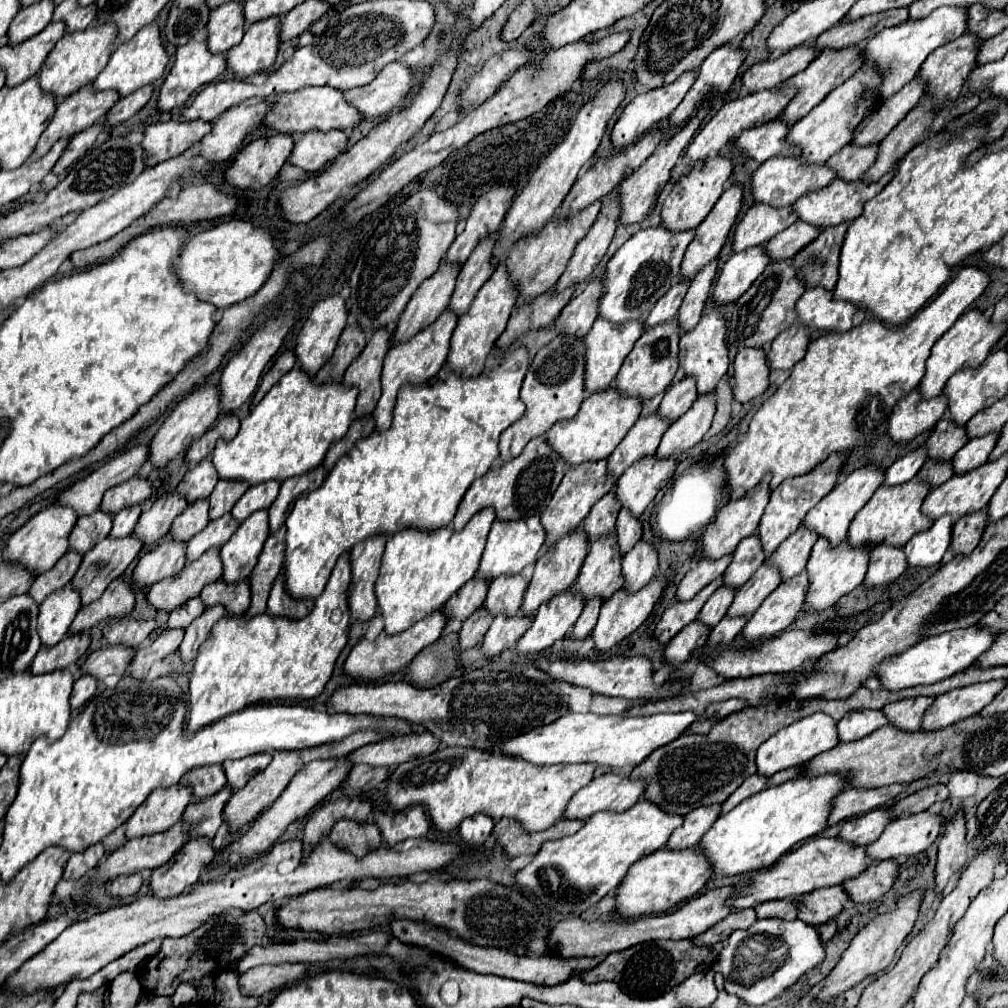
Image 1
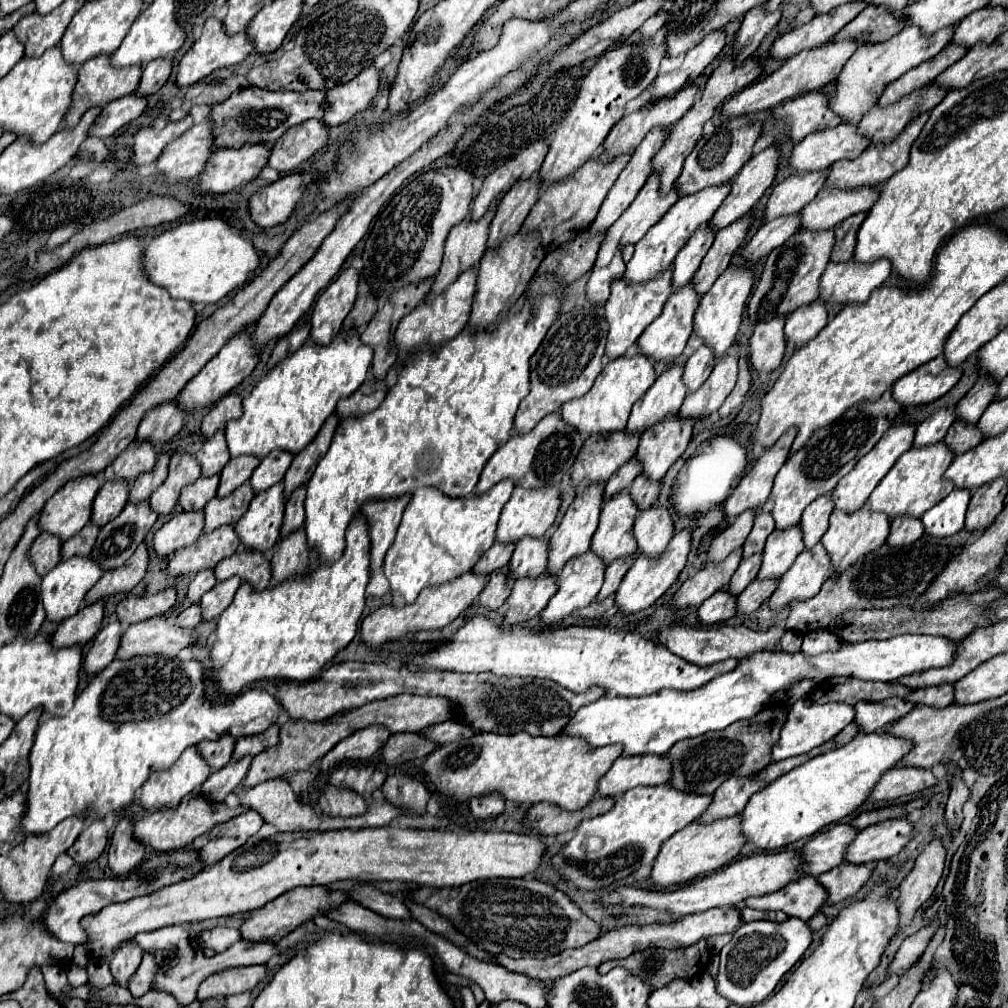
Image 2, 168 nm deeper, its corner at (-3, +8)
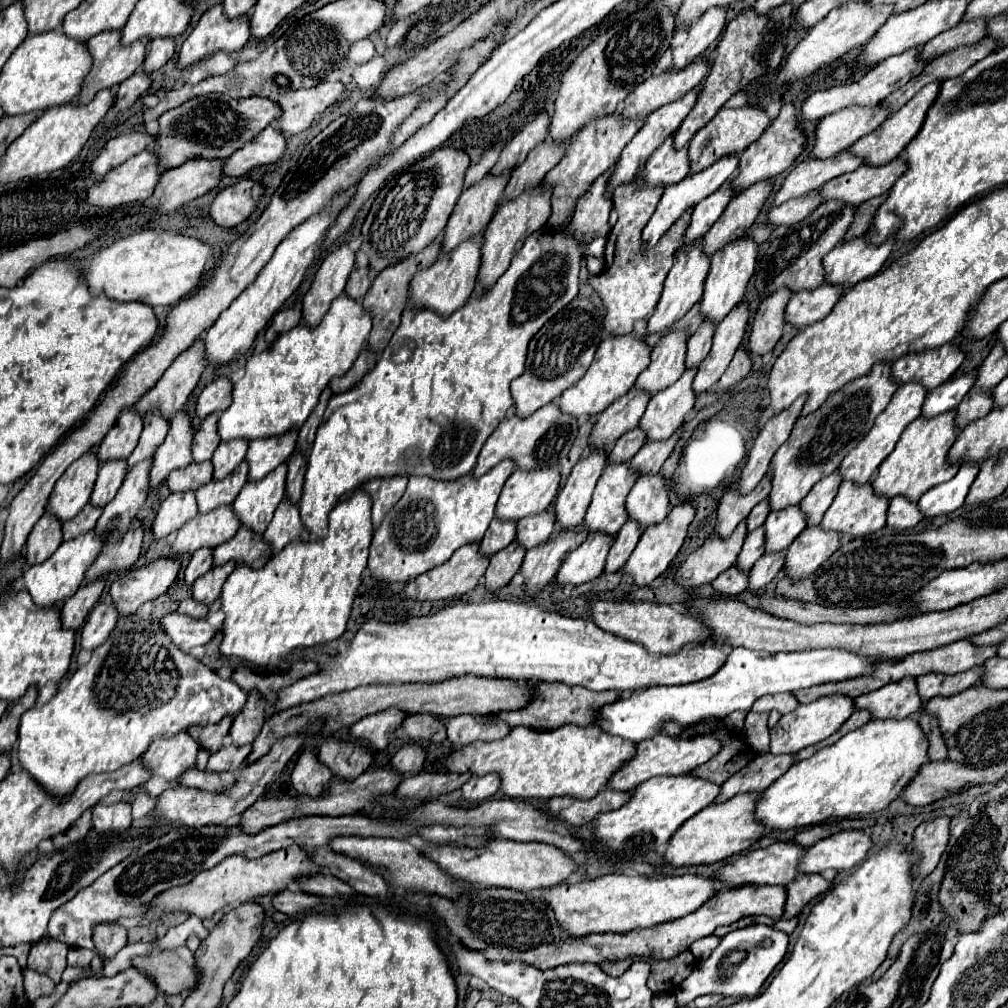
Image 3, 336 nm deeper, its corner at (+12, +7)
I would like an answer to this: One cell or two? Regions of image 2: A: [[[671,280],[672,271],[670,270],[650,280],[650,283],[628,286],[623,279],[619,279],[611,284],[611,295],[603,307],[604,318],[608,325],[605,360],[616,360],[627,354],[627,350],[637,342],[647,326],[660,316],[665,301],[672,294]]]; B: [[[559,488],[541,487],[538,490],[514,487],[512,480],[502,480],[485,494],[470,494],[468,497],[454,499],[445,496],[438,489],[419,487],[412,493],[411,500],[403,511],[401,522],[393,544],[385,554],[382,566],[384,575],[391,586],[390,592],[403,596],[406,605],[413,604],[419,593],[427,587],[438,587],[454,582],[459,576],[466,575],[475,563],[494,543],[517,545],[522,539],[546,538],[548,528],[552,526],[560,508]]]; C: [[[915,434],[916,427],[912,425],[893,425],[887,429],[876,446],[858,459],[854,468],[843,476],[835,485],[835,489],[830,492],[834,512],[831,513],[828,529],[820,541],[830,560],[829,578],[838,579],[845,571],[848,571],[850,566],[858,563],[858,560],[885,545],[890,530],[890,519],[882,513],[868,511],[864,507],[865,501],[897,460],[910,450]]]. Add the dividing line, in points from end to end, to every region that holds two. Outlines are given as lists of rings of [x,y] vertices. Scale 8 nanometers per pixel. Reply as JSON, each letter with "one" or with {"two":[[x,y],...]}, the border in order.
{"A":"one","B":{"two":[[514,487],[499,514],[494,531],[496,542]]},"C":{"two":[[863,507],[861,506],[850,513],[838,509],[834,510]]}}

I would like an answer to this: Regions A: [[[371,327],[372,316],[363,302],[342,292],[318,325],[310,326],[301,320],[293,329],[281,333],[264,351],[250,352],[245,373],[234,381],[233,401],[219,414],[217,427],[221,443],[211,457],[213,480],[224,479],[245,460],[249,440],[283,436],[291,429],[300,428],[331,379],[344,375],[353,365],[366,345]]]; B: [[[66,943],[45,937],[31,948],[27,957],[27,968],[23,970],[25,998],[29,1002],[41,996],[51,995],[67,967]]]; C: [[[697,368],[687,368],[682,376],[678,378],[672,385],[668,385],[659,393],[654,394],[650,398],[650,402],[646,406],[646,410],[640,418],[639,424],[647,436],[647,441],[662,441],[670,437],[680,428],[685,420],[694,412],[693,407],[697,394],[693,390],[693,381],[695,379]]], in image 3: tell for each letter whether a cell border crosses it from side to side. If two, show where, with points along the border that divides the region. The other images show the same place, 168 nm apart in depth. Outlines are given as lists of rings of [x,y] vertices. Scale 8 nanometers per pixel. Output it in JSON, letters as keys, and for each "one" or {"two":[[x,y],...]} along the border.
{"A":{"two":[[248,440],[244,437],[236,437],[221,441]]},"B":{"two":[[26,968],[42,972],[56,984]]},"C":"one"}

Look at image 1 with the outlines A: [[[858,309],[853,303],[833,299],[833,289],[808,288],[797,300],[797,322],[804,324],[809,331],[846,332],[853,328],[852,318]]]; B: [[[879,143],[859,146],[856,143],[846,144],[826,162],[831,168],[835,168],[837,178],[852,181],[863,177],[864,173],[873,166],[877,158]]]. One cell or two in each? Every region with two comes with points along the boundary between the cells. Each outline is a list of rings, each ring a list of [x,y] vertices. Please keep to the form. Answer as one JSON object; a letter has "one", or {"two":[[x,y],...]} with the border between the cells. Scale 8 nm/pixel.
{"A":"one","B":"one"}

